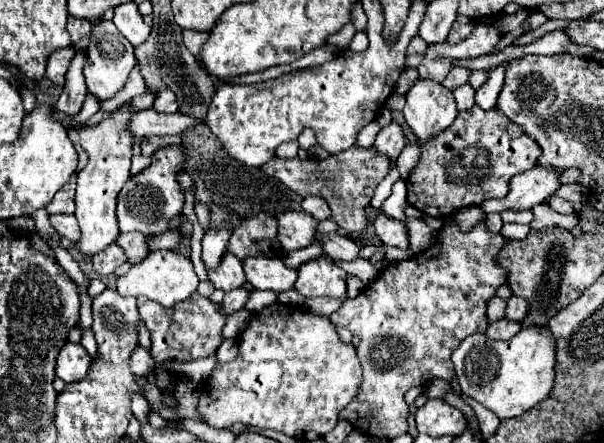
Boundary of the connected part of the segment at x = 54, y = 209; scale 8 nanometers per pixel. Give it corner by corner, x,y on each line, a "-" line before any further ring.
72,178
72,182
64,184
56,192
54,200
46,206
48,214
74,214
74,190
76,190
76,182

